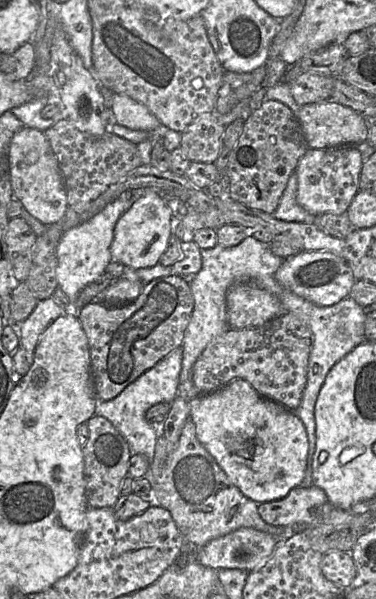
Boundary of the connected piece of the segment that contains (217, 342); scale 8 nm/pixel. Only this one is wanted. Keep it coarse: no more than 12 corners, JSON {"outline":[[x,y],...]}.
{"outline":[[284,313],[230,329],[193,366],[202,394],[244,379],[295,411],[313,333]]}

